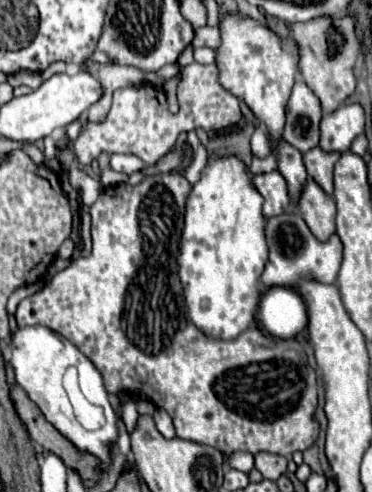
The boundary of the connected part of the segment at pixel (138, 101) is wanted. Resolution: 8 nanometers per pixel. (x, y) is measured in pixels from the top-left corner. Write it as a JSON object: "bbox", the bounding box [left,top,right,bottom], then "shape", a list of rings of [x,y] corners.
{"bbox":[74,62,242,166],"shape":[[[192,62],[190,66],[180,68],[178,102],[180,110],[172,114],[168,110],[164,90],[154,84],[140,84],[114,90],[114,102],[106,120],[102,124],[88,122],[82,134],[74,140],[76,160],[80,164],[90,164],[92,160],[98,158],[100,152],[120,152],[120,154],[134,154],[146,166],[154,166],[160,158],[164,158],[168,152],[176,148],[178,136],[182,132],[190,132],[196,128],[202,128],[206,132],[224,132],[236,128],[242,120],[240,102],[226,90],[220,90],[220,84],[216,82],[214,64],[202,66]]]}

